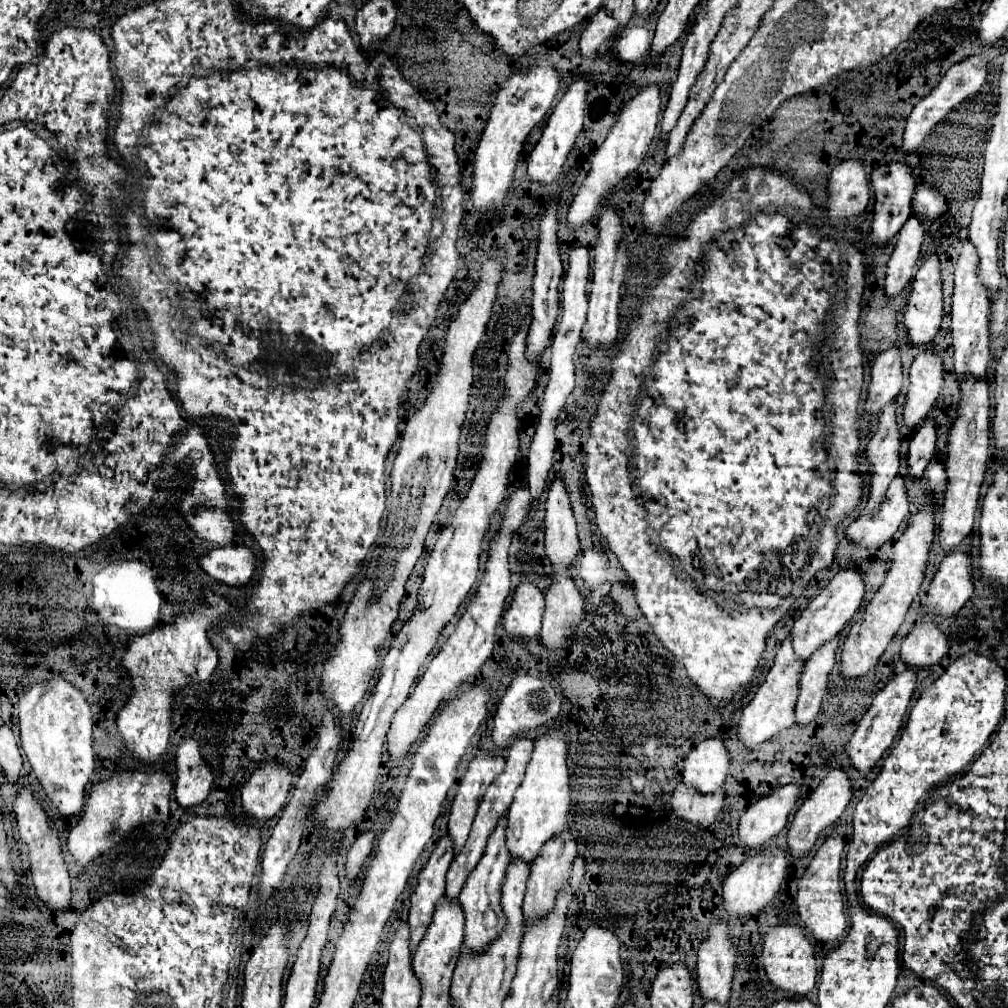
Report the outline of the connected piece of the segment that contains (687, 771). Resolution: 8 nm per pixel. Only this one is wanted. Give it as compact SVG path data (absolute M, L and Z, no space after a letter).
M725 732L709 736L687 756L683 766L683 782L693 784L703 792L717 790L725 784L729 762L731 758L725 746Z

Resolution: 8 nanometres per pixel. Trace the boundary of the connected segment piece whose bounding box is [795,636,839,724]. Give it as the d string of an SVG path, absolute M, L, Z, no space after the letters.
M839 636L825 642L807 662L799 686L799 702L795 708L797 724L809 724L817 716L823 696L827 694L829 672L835 664L837 648L839 648Z

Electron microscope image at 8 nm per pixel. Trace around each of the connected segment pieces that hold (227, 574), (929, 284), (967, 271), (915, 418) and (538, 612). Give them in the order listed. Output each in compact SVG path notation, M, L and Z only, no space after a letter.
M219 546L201 556L201 568L217 582L243 586L253 578L255 556L245 546Z
M931 254L913 280L909 306L905 310L909 346L929 344L939 332L943 316L943 280L939 272L939 258L937 254Z
M965 240L959 260L955 264L955 292L953 292L953 310L951 310L951 336L955 350L955 374L961 384L967 374L975 374L975 378L985 378L989 354L989 290L979 280L979 254L975 246Z
M931 348L919 352L917 358L913 360L909 370L911 386L903 408L905 426L909 430L913 430L919 422L923 422L931 406L935 404L943 388L943 374L945 374L943 358Z
M523 576L513 594L511 608L503 616L505 632L511 638L535 638L541 630L545 600L531 576Z

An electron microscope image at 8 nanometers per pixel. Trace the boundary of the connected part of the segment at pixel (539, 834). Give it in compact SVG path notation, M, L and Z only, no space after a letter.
M547 728L535 738L535 748L525 770L525 778L515 792L515 800L507 812L507 848L511 858L523 858L533 862L543 848L547 838L563 830L567 824L567 812L571 806L569 798L569 770L567 770L567 742L569 738L553 728Z

